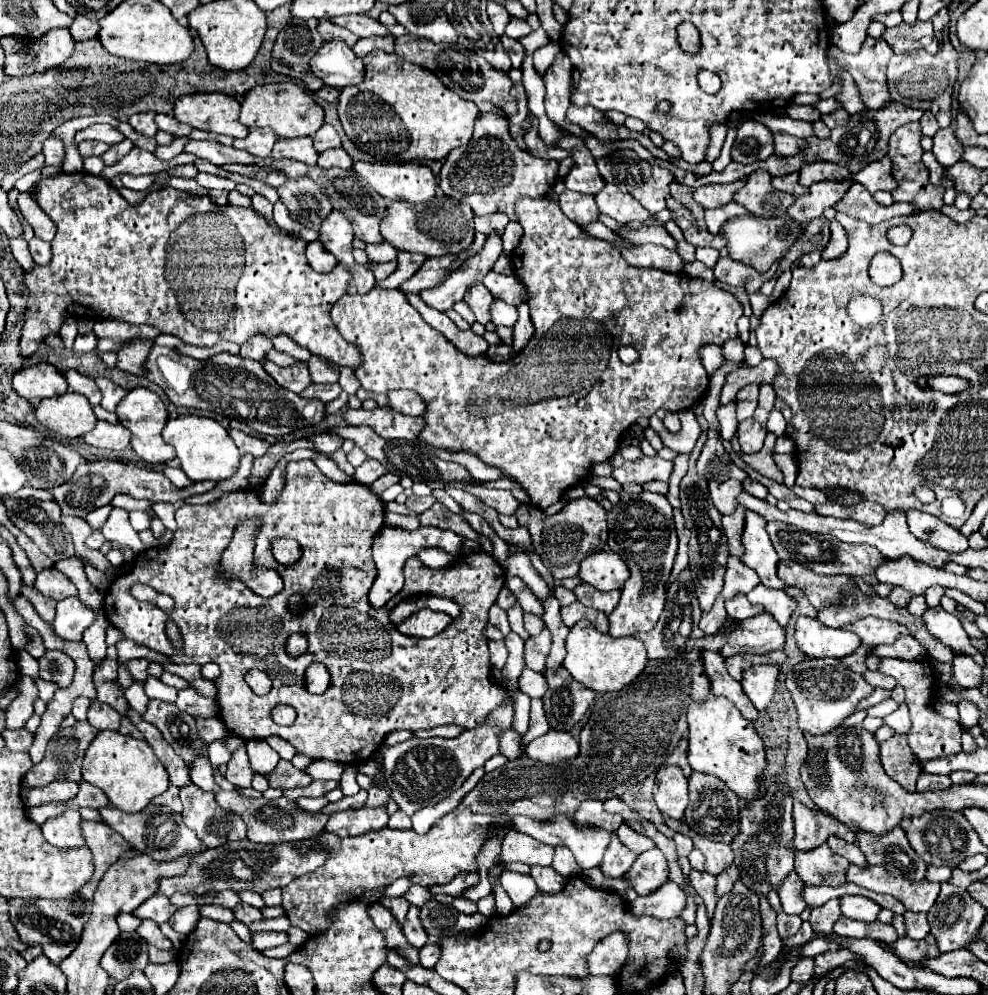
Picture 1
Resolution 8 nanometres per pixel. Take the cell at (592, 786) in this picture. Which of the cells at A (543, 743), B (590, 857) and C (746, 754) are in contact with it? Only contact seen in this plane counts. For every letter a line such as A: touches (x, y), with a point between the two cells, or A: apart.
A: touches (556, 762)
B: touches (541, 820)
C: touches (686, 712)

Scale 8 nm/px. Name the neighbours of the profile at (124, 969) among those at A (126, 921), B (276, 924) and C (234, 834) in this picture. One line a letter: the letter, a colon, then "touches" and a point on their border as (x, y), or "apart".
A: touches (129, 931)
B: apart
C: apart

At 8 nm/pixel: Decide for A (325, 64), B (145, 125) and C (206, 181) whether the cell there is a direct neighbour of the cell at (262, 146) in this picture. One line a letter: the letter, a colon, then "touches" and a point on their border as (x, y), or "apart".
A: apart
B: apart
C: apart

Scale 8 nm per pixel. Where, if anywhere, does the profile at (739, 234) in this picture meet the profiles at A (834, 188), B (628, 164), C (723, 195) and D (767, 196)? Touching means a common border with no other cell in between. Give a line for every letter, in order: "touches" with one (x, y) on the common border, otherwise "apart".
A: touches (794, 220)
B: apart
C: apart
D: touches (766, 216)

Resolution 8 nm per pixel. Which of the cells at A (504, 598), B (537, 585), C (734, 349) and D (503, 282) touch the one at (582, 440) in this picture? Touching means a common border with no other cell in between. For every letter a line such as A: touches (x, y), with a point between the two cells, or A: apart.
A: apart
B: apart
C: touches (730, 338)
D: touches (523, 284)

